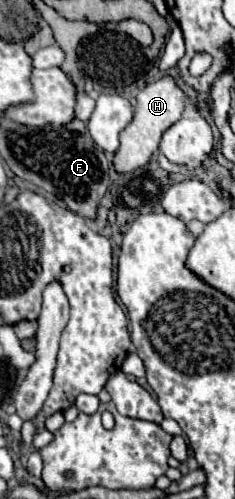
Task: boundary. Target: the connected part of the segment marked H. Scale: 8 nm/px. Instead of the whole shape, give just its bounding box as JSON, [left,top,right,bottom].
[115,76,189,174]

